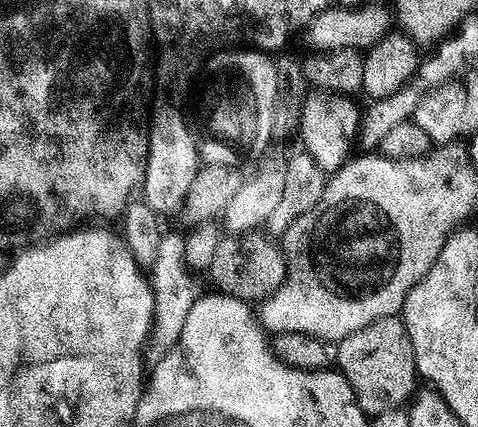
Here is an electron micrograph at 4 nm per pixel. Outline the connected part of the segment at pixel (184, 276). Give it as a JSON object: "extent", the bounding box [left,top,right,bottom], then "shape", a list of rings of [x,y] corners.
{"extent":[146,233,198,364],"shape":[[[165,233],[162,245],[158,245],[158,261],[150,269],[150,282],[154,309],[152,310],[152,330],[148,333],[146,359],[149,364],[156,364],[178,341],[178,333],[182,333],[182,325],[186,325],[186,313],[190,313],[190,305],[198,298],[198,290],[192,284],[193,272],[184,263],[185,236]]]}

